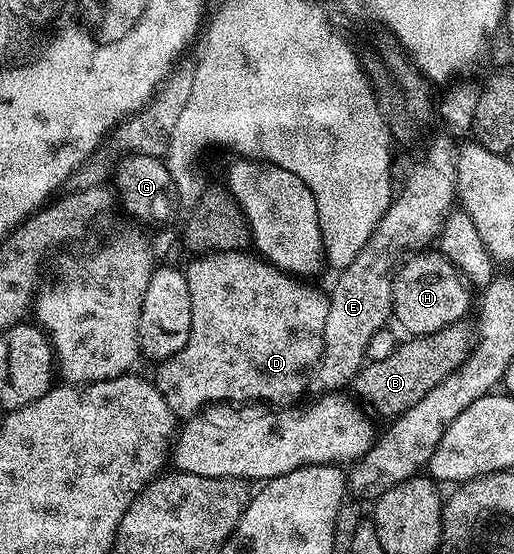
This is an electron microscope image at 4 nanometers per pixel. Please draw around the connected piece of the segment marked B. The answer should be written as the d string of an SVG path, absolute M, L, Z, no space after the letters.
M458 324L434 334L419 334L405 341L398 345L395 353L387 356L387 360L366 361L351 383L351 390L375 413L382 414L385 420L398 418L407 412L407 408L419 404L419 400L423 400L423 396L427 396L435 384L461 367L471 349L471 330L465 324Z

